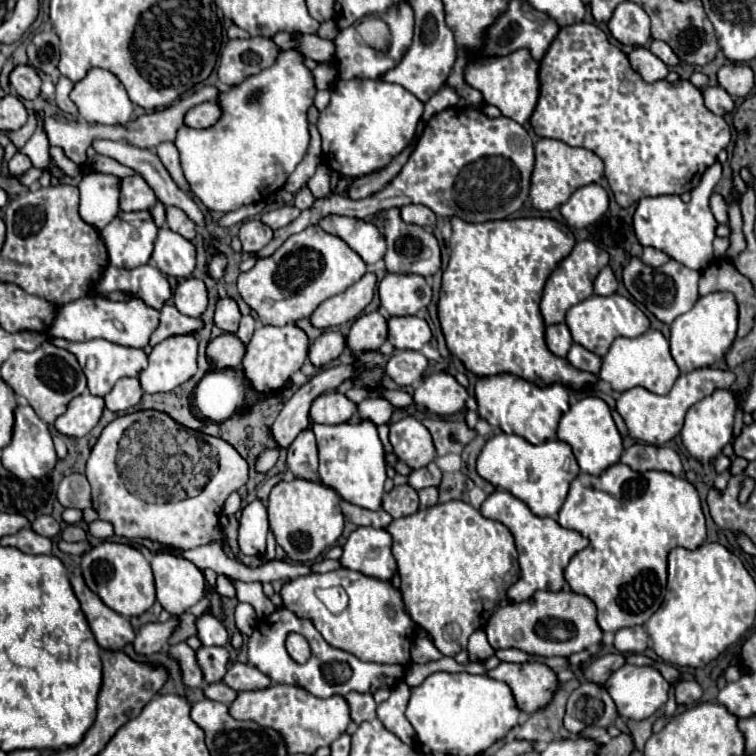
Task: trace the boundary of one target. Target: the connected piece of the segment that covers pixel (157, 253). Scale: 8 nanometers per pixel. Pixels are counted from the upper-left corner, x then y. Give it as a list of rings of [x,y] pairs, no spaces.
[[[164,225],[158,231],[150,261],[162,273],[184,279],[190,277],[196,267],[196,249],[188,239],[184,239],[182,235],[174,233]]]

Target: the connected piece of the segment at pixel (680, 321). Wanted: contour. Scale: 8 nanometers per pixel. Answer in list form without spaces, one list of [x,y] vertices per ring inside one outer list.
[[[716,291],[700,297],[690,311],[676,317],[674,323],[670,325],[672,329],[670,349],[680,371],[690,373],[694,369],[710,367],[712,363],[720,361],[736,337],[736,325],[738,325],[738,307],[732,293]]]

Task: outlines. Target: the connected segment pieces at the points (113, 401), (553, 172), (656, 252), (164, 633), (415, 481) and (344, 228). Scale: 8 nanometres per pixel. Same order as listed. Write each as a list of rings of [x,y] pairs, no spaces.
[[[124,377],[120,379],[114,389],[104,397],[106,407],[110,411],[122,413],[126,409],[132,409],[134,405],[138,405],[142,399],[142,387],[140,381],[136,377]]]
[[[540,139],[534,149],[536,149],[536,165],[532,173],[530,199],[534,207],[540,211],[550,211],[554,207],[560,207],[564,201],[568,201],[572,191],[576,191],[582,185],[600,181],[604,173],[602,159],[588,149],[570,147],[568,143],[558,139]]]
[[[644,247],[642,261],[644,261],[646,265],[660,267],[660,265],[664,265],[666,261],[670,261],[670,257],[668,257],[664,251],[660,251],[660,249],[654,249],[654,247]]]
[[[170,617],[166,623],[148,623],[142,625],[136,633],[134,651],[138,655],[154,655],[168,645],[168,637],[176,627],[176,617]]]
[[[428,463],[426,467],[420,467],[416,471],[412,471],[412,475],[408,477],[408,485],[412,485],[416,491],[424,489],[424,487],[438,487],[442,479],[440,469],[436,467],[436,463]]]
[[[326,217],[320,221],[320,227],[326,233],[346,241],[348,247],[356,251],[366,265],[380,261],[386,253],[386,241],[378,227],[372,223],[350,217]]]

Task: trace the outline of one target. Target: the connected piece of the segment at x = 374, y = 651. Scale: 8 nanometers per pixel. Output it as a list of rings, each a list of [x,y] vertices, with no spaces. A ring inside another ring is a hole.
[[[342,567],[328,573],[310,573],[306,577],[286,581],[280,589],[280,597],[284,607],[290,609],[296,617],[310,619],[328,645],[352,653],[360,661],[410,665],[410,647],[416,639],[416,623],[404,607],[402,591],[396,589],[390,581],[368,577],[364,573]],[[334,585],[342,585],[350,597],[348,607],[340,615],[332,615],[314,593],[314,589],[328,589]]]

